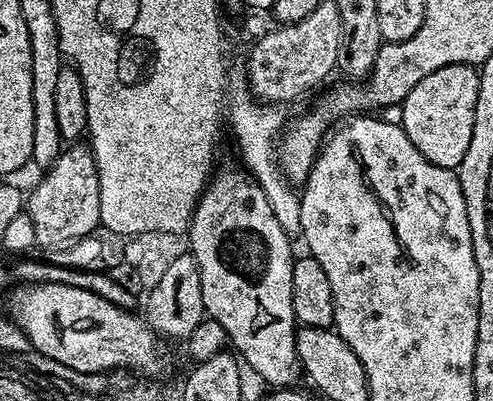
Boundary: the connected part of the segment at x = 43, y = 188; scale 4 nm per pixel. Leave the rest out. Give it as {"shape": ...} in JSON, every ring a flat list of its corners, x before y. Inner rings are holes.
{"shape":[[77,141,65,146,52,166,41,175,44,176,40,184,26,195,26,214,34,225,37,248,65,248,101,226,98,165,87,142]]}

